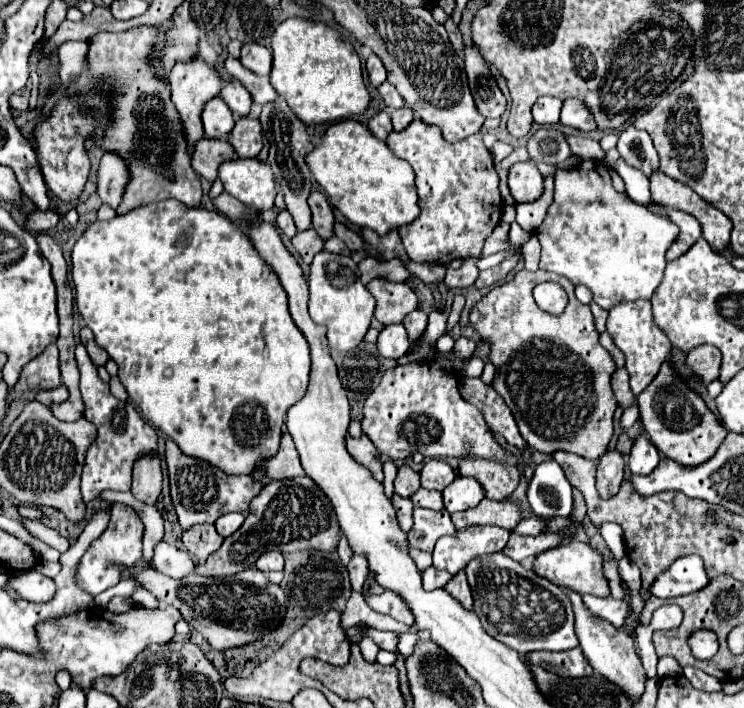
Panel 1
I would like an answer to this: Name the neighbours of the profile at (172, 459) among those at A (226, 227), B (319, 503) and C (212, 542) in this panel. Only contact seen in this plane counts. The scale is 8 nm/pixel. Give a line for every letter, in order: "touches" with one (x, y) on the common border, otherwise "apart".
A: touches (205, 460)
B: touches (252, 499)
C: touches (199, 523)

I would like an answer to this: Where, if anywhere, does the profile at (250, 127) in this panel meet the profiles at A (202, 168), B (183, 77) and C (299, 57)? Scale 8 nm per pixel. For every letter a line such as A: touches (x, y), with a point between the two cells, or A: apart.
A: touches (231, 146)
B: apart
C: apart

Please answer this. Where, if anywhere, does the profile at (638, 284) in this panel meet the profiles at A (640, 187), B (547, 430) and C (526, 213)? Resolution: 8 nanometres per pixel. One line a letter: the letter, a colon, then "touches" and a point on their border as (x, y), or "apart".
A: touches (635, 201)
B: touches (559, 275)
C: touches (549, 204)

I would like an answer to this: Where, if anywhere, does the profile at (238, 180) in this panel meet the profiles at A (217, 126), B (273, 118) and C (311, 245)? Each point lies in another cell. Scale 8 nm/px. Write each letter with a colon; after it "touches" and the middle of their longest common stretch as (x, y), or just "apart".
A: apart
B: touches (273, 175)
C: apart

